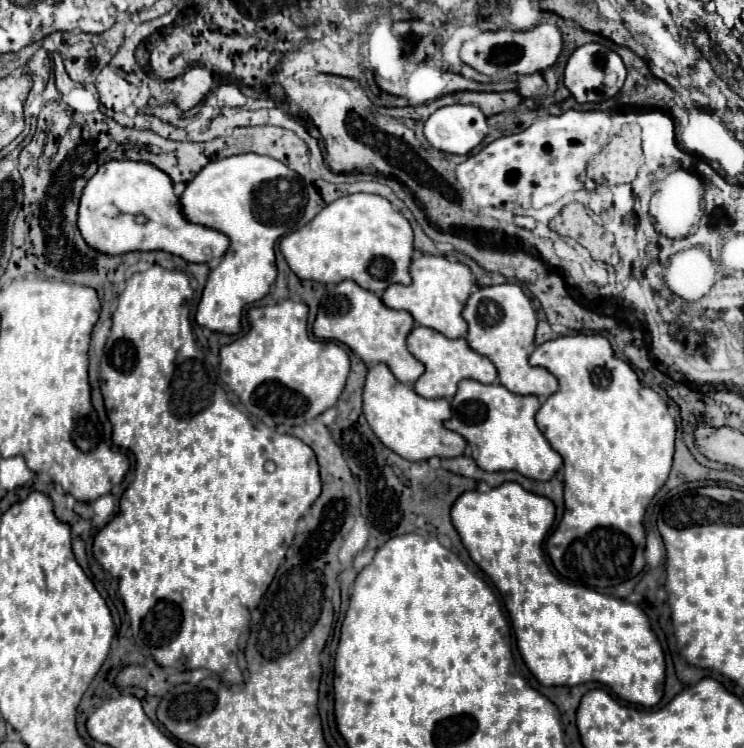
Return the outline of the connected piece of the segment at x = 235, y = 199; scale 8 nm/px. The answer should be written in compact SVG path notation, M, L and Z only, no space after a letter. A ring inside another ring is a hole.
M238 154L208 162L208 166L186 184L186 190L180 194L184 218L230 238L222 262L206 280L196 310L196 322L200 326L222 334L240 332L244 306L264 298L276 280L274 244L290 230L304 204L306 192L300 184L300 176L280 160L260 154Z

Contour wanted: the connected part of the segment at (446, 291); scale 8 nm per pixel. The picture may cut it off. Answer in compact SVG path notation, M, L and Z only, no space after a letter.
M416 254L410 264L412 284L392 284L382 294L382 302L394 310L406 310L412 314L414 322L420 326L432 328L446 338L462 338L466 334L466 322L462 320L462 308L472 294L474 276L468 266L460 262L452 262L444 256L430 256L430 254Z

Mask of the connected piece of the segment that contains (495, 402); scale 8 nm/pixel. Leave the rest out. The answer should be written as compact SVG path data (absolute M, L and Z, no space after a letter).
M462 380L450 406L452 418L444 422L444 426L466 438L468 446L472 448L472 458L482 470L516 470L522 476L544 482L550 480L562 466L560 454L552 450L534 422L540 408L538 396L512 394L498 382L482 384L476 380Z

